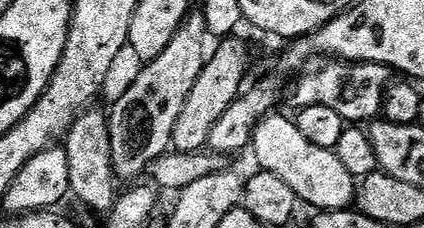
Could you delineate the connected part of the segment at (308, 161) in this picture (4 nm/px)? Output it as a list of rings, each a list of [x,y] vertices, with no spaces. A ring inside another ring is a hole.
[[[279,114],[266,115],[251,135],[250,150],[255,151],[258,166],[273,173],[273,177],[281,177],[281,181],[293,189],[296,200],[303,202],[304,199],[309,206],[316,207],[316,212],[348,210],[357,199],[355,176],[341,165],[332,148],[313,145],[313,141],[303,136],[294,118],[286,119]]]

